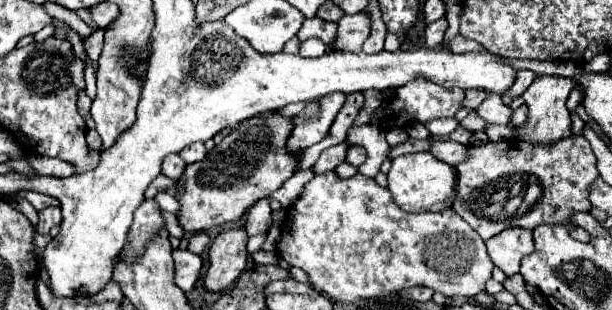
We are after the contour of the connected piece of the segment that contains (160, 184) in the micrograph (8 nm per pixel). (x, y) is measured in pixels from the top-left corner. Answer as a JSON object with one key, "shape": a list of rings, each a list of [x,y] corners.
{"shape":[[[158,175],[158,179],[154,179],[154,181],[150,183],[150,187],[146,189],[146,199],[150,199],[150,197],[156,197],[158,193],[166,191],[168,187],[176,187],[176,185],[178,185],[178,181],[170,179],[170,177],[166,177],[166,175]]]}

